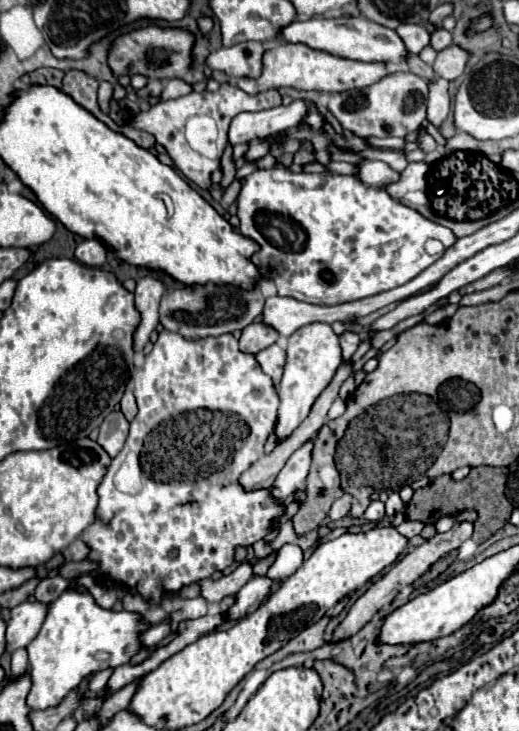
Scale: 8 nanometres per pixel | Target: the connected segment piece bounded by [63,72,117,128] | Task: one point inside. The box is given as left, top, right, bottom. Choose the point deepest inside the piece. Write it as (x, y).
(75, 84)

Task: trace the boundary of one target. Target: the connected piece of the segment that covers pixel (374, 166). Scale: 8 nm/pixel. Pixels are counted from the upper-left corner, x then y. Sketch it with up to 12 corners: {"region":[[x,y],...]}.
{"region":[[379,160],[361,164],[361,180],[383,188],[399,180],[399,172]]}

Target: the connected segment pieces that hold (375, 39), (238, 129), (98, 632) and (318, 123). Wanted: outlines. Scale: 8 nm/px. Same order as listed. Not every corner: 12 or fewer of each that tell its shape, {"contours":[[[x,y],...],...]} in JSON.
{"contours":[[[363,16],[293,22],[281,36],[333,56],[401,64],[395,30]],[[307,100],[233,118],[229,142],[267,138],[297,126]],[[65,590],[27,646],[27,704],[57,706],[87,674],[129,664],[139,614]],[[311,104],[305,118],[313,130],[323,130],[323,114]]]}

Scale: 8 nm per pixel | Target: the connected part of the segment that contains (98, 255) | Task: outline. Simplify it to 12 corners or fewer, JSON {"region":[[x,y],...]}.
{"region":[[83,240],[75,258],[85,266],[105,264],[105,246],[99,240]]}

